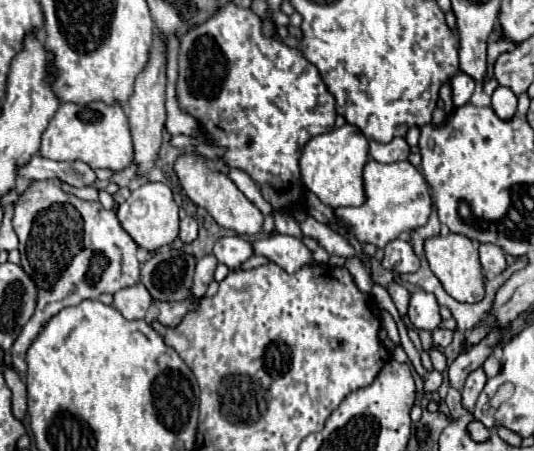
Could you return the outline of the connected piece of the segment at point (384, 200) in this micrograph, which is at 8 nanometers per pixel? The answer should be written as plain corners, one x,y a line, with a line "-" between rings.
369,160
363,170
365,202
357,208
335,208
333,214
337,224
347,228
349,236
361,244
373,244
385,248
401,232
425,226
431,214
431,194
423,174
409,162
379,164

